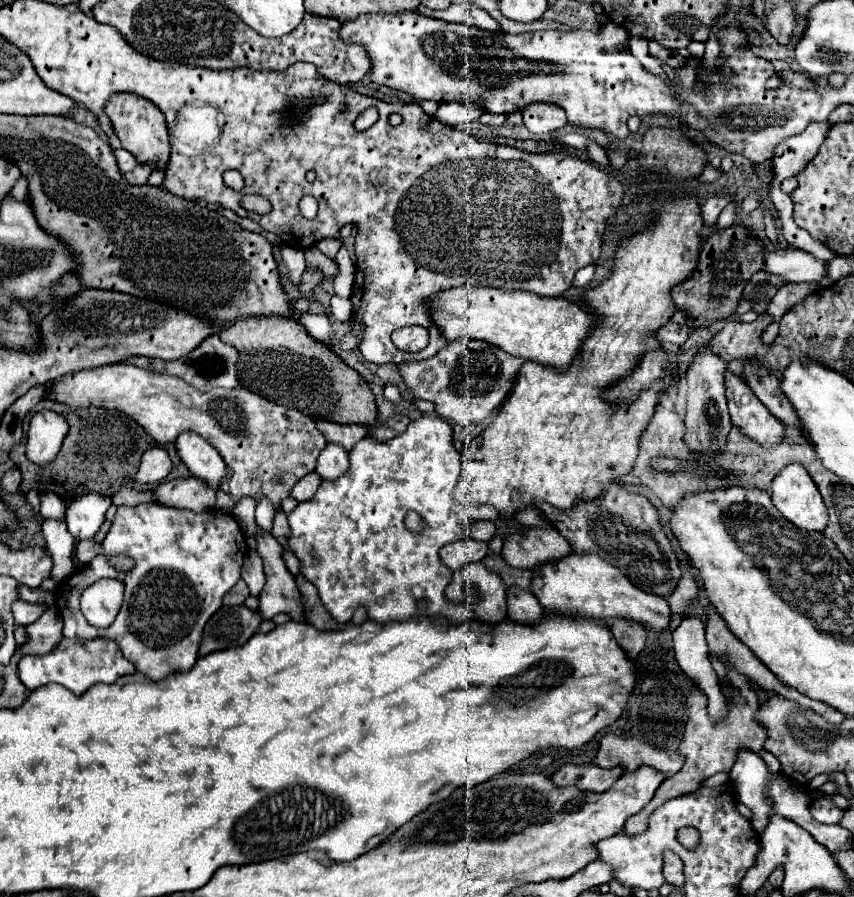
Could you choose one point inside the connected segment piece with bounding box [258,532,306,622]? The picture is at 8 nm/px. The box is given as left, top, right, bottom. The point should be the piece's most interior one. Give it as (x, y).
(281, 594)

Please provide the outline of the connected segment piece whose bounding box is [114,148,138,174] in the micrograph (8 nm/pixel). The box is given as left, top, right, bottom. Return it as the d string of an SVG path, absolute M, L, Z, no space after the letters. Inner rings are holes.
M120 148L120 150L116 150L114 152L116 154L116 160L118 160L118 168L120 168L120 172L122 174L126 174L126 172L130 172L132 168L136 168L136 158L130 154L130 152L126 152L124 148Z

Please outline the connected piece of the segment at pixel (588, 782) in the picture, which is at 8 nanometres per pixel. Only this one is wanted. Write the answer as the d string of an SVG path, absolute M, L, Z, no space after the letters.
M566 764L562 766L562 786L576 786L580 790L590 790L590 792L604 792L608 790L620 776L624 774L622 766L612 766L612 768L600 768L600 766L574 766Z

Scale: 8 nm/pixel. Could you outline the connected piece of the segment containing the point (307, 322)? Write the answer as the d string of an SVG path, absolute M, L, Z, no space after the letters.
M304 312L304 314L300 314L300 324L308 330L308 334L310 334L312 338L334 346L332 340L330 340L330 322L328 322L328 316Z

